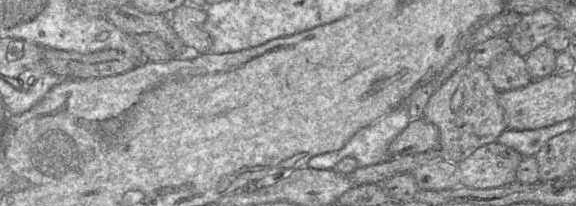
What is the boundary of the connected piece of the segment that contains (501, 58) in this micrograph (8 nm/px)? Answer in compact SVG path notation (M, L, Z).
M512 49L499 55L485 70L499 92L520 89L533 81L527 71L525 58Z

